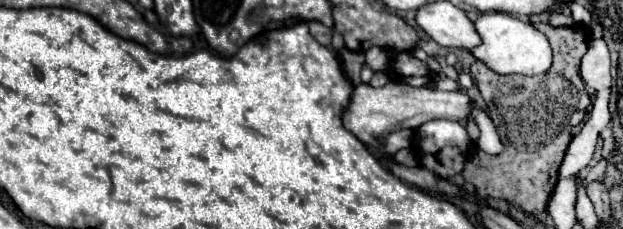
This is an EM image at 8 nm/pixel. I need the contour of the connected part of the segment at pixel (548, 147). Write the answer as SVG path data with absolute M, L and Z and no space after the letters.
M542 23L536 27L544 31L548 41L552 43L552 51L554 51L552 69L556 69L556 73L550 71L546 75L532 77L532 79L528 77L516 77L516 79L504 77L502 79L504 85L522 85L522 89L516 95L498 93L498 99L490 109L492 121L502 135L504 151L500 155L486 155L478 151L478 147L474 147L474 157L470 157L470 161L466 163L462 171L466 183L474 185L478 195L488 195L492 199L506 199L512 205L522 207L526 213L540 213L546 209L548 195L554 191L558 183L558 167L564 159L566 147L572 141L572 127L582 121L582 117L586 115L586 107L590 105L590 95L586 93L582 79L580 79L580 59L586 53L586 31L582 27L580 29L562 29L562 27L556 29L552 25L542 25Z

